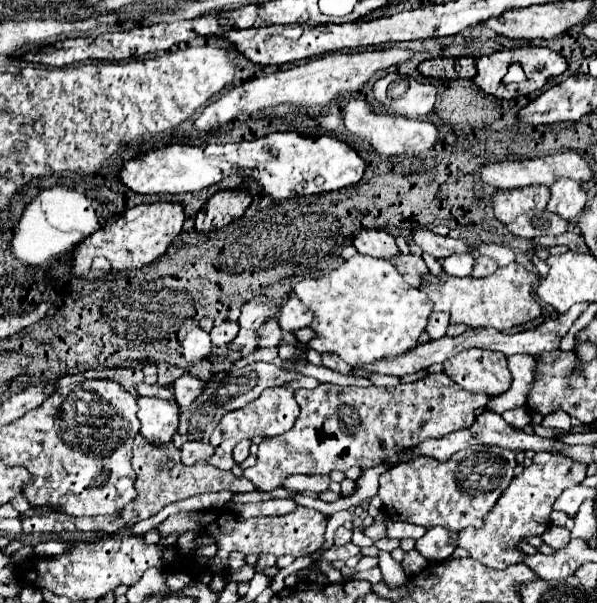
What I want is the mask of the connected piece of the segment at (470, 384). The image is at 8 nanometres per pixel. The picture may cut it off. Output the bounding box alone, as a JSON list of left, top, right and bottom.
[444,349,512,397]

